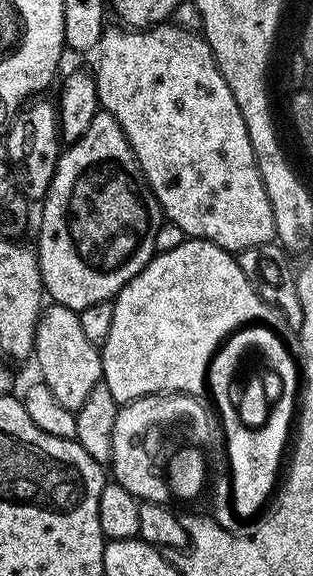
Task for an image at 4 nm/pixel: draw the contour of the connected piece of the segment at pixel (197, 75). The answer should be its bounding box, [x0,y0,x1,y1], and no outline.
[95,23,277,255]

